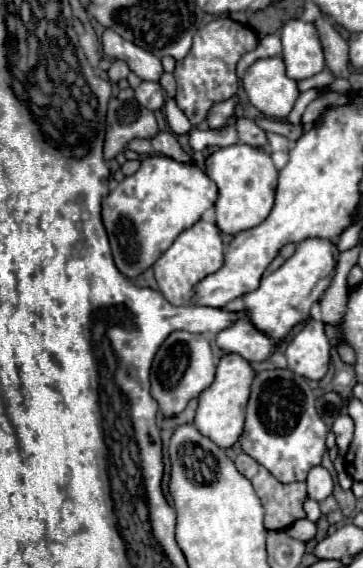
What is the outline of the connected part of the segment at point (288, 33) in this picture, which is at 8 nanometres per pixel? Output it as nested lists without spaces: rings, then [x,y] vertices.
[[[297,18],[285,22],[285,26],[281,28],[281,42],[287,76],[291,76],[293,80],[311,78],[325,68],[315,24],[307,24]]]

